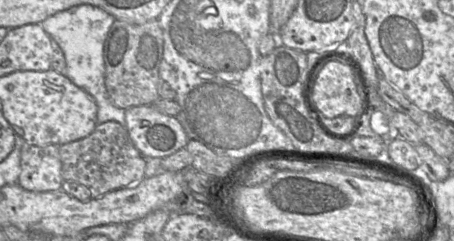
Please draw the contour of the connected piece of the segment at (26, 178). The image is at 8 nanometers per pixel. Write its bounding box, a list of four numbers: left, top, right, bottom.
[17,145,64,192]

